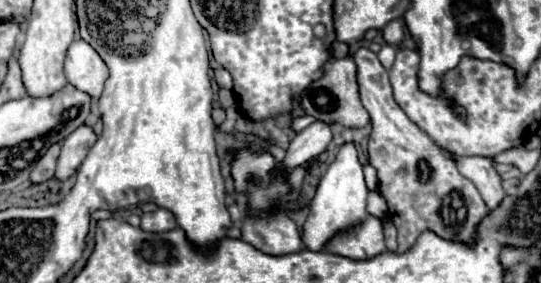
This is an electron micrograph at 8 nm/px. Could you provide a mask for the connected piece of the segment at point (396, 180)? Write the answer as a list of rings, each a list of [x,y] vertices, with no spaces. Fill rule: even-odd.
[[[359,47],[353,53],[353,61],[357,65],[357,83],[359,83],[359,97],[363,107],[367,109],[373,131],[369,139],[369,163],[377,169],[379,177],[379,191],[387,199],[389,205],[389,219],[397,227],[397,241],[399,241],[399,253],[407,253],[417,237],[425,231],[433,231],[443,239],[461,241],[469,247],[475,247],[475,231],[479,223],[487,217],[487,205],[483,197],[479,195],[477,187],[459,173],[455,153],[451,153],[447,147],[441,147],[435,143],[423,129],[419,129],[405,111],[395,103],[391,95],[389,85],[389,73],[379,63],[377,55],[369,51],[367,47]],[[425,161],[431,167],[429,181],[419,179],[419,163]],[[451,191],[467,191],[467,227],[459,227],[457,231],[451,231],[445,227],[441,219],[441,203]]]

